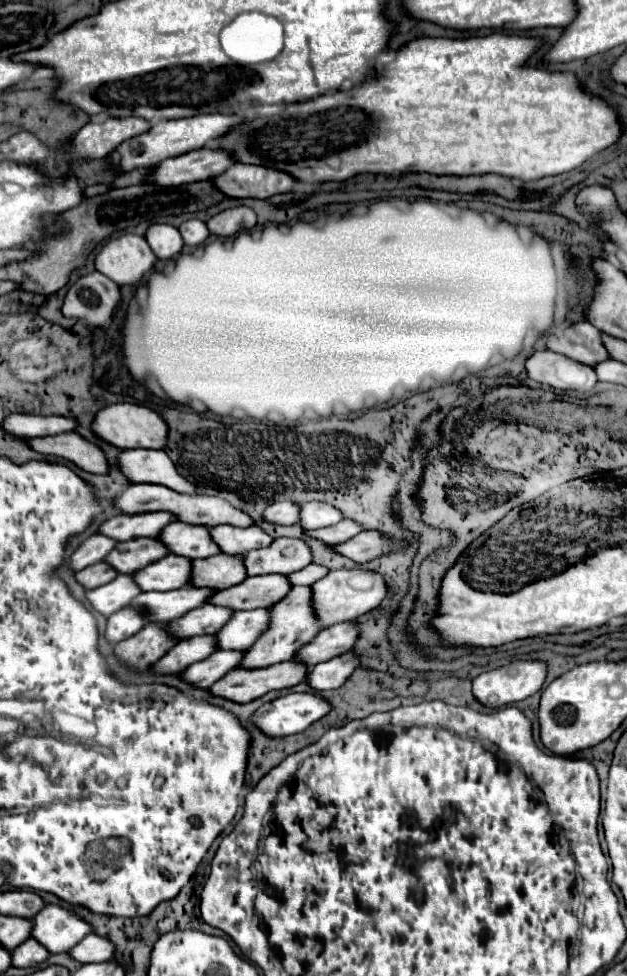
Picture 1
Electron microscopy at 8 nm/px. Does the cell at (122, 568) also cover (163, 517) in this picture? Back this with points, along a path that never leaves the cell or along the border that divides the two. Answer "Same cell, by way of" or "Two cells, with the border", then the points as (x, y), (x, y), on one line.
Two cells, with the border (115, 543), (125, 543), (129, 540), (134, 540), (142, 537), (157, 538)

